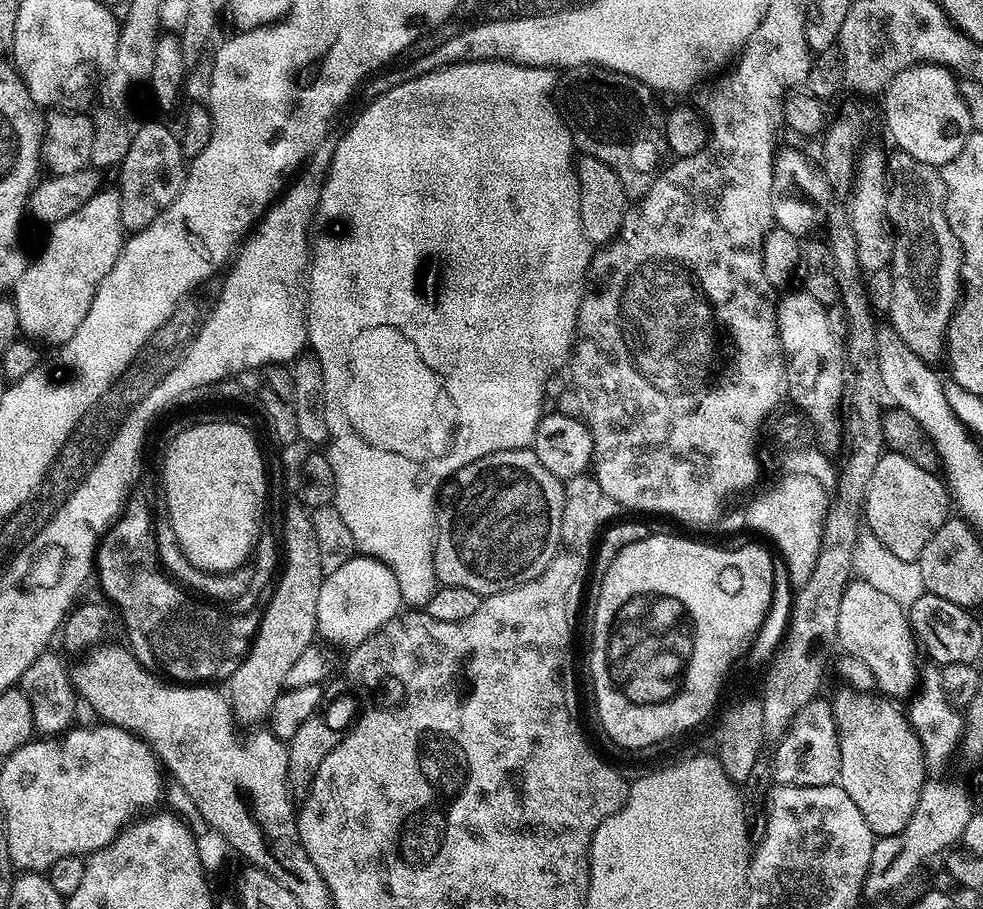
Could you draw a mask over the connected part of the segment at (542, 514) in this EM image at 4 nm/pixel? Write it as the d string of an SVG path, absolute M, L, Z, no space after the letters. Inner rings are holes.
M531 447L486 454L445 480L438 493L436 546L432 548L436 579L443 586L463 586L481 598L522 586L556 557L562 548L562 506L564 485L542 462Z

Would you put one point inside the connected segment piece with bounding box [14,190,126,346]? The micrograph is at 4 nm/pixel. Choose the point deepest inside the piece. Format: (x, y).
(53, 296)

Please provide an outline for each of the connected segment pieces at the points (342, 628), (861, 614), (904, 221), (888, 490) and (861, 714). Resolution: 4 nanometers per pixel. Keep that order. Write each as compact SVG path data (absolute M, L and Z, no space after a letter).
M357 554L353 556L346 566L338 566L338 570L327 573L322 582L322 590L318 590L318 622L316 631L319 639L325 640L328 644L337 644L343 650L351 650L358 647L370 634L374 634L390 618L400 615L402 611L402 601L400 591L398 590L398 580L394 574L381 560L376 560L372 556Z
M857 578L853 579L848 585L846 594L842 594L842 606L838 606L838 634L836 635L836 640L838 641L839 647L840 644L842 647L844 647L841 649L843 649L847 655L853 656L854 658L859 658L860 661L870 669L870 674L874 674L874 682L876 683L877 689L879 689L879 691L883 693L885 697L897 698L896 696L909 695L908 697L911 697L913 695L914 689L918 684L918 676L916 680L916 652L918 653L918 641L916 637L913 636L912 628L908 624L908 614L906 608L899 605L898 602L894 602L889 595L882 594L879 590L874 590L873 586L868 586L866 582L862 580Z
M899 150L893 153L886 162L890 171L886 210L894 233L894 250L890 265L893 297L886 316L892 319L889 320L890 327L902 338L902 342L906 342L906 346L910 346L910 350L914 350L918 358L922 358L927 364L935 365L936 360L945 359L948 327L962 295L960 278L962 253L958 238L954 238L954 230L950 230L950 222L946 218L944 209L946 186L940 177L940 168L935 164L918 162L918 158L910 158L910 154Z
M885 451L874 470L874 478L870 478L868 483L862 513L863 523L878 536L879 541L902 561L916 562L919 561L926 542L934 538L934 530L938 530L938 526L942 526L942 522L948 519L950 519L950 493L943 479L936 472L922 470L922 466L914 466L914 462L910 462L910 458L902 458L902 454Z
M840 690L836 700L831 701L838 730L840 743L840 778L839 786L850 794L854 806L866 818L866 826L870 826L873 836L893 836L898 834L910 822L910 814L918 806L918 798L922 794L922 786L926 783L924 763L926 757L916 731L908 721L907 715L895 708L891 699L870 692L854 692Z

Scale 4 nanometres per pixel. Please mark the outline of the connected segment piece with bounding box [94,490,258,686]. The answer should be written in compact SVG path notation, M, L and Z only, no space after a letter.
M139 490L129 495L112 527L99 537L94 568L98 576L100 572L101 590L116 603L116 608L124 619L124 628L128 631L127 647L143 668L155 670L181 686L208 686L216 682L212 680L226 682L234 674L234 670L242 666L256 634L257 613L247 612L245 620L224 620L222 614L216 615L216 612L206 608L200 609L195 595L189 594L165 575L160 561L156 559L156 529L152 508Z

